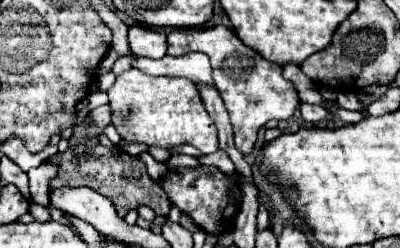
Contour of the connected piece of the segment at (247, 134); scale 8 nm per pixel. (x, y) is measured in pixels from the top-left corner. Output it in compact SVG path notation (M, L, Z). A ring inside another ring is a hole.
M218 24L212 28L172 30L168 34L168 54L184 56L188 52L208 54L214 70L212 78L220 78L220 84L216 80L216 90L220 92L224 106L230 114L236 148L244 156L252 154L258 130L268 120L288 120L296 112L300 98L294 84L282 76L282 68L278 64L264 60L256 50L248 48L230 28Z

